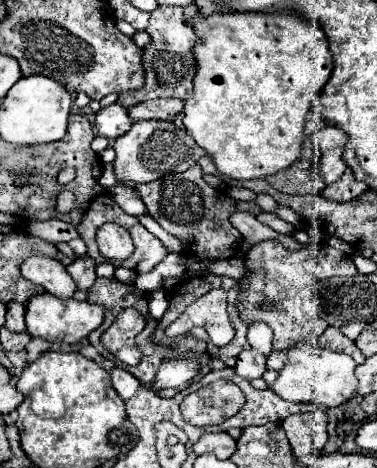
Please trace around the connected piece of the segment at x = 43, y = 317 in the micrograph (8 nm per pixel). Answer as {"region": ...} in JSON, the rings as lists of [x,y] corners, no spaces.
{"region":[[[52,294],[34,296],[26,304],[26,330],[30,336],[44,338],[48,342],[62,342],[62,344],[78,344],[82,338],[86,338],[92,330],[96,330],[102,324],[104,318],[104,306],[90,304],[90,302],[78,302],[74,298],[62,300]]]}

